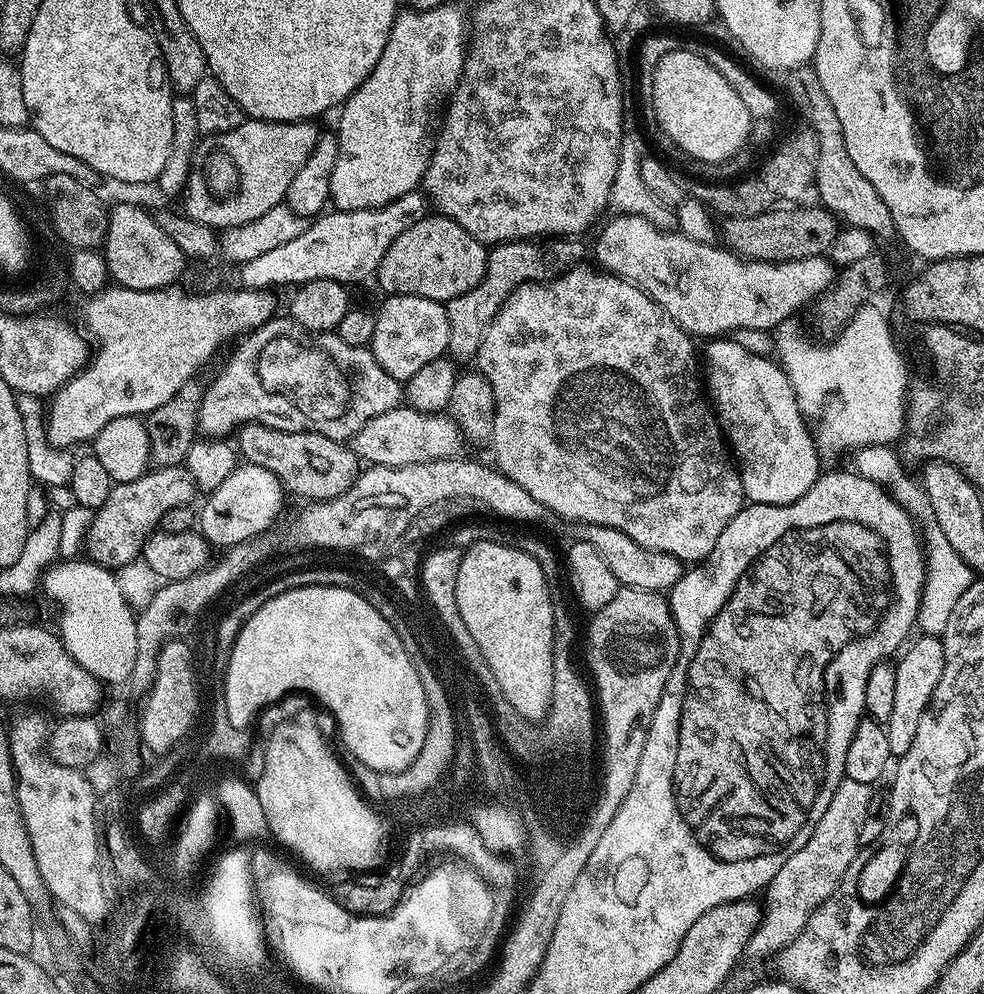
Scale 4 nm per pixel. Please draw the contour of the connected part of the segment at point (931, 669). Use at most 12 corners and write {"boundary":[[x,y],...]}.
{"boundary":[[917,635],[899,653],[894,711],[893,757],[914,742],[942,678],[944,641]]}

